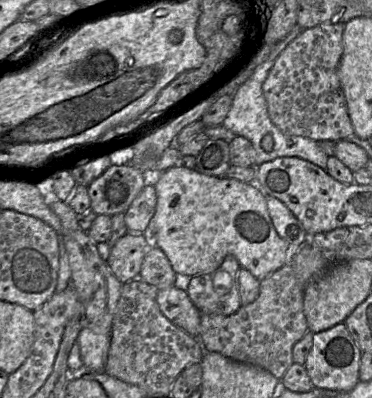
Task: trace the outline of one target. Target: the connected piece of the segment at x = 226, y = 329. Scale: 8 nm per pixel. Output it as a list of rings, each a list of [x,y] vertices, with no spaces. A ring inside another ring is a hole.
[[[285,264],[260,281],[259,295],[250,304],[240,306],[231,315],[200,313],[200,338],[205,351],[217,352],[237,362],[261,367],[281,381],[286,370],[294,363],[292,349],[308,331],[303,311],[304,285],[298,280],[293,267]]]

